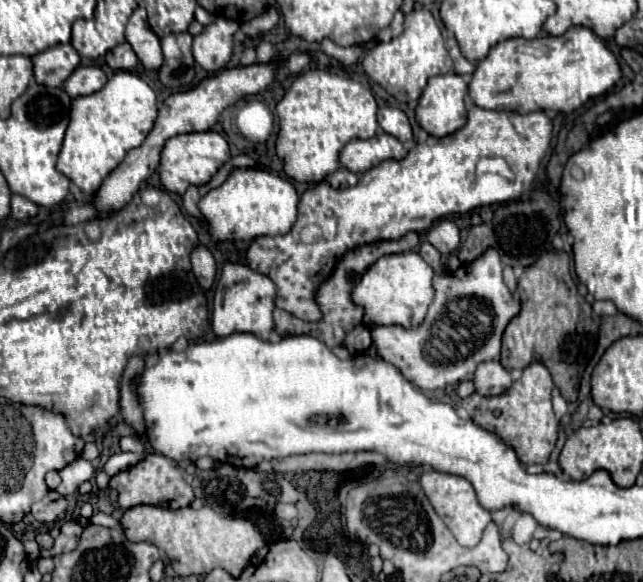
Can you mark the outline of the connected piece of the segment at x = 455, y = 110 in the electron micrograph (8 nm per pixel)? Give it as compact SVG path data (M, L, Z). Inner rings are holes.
M456 72L428 80L416 108L420 126L432 136L448 136L466 124L468 82Z

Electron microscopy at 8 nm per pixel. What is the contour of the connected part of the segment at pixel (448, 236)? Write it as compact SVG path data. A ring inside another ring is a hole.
M440 220L428 234L426 234L428 242L442 254L442 256L448 256L452 254L458 244L460 244L460 230L454 222L450 220Z

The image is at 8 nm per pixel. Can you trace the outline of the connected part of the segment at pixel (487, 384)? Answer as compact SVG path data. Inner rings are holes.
M496 360L482 362L476 368L476 392L490 396L490 394L502 394L512 384L510 372Z

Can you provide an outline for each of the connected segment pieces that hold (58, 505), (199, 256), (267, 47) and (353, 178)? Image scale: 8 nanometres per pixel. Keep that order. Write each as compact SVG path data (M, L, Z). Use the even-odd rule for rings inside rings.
M50 490L42 500L34 502L32 510L30 510L34 520L38 520L42 524L54 524L58 520L58 516L64 512L66 512L66 498L54 490Z
M198 246L194 248L192 252L192 270L194 270L194 276L200 284L200 288L204 292L208 292L216 280L216 264L214 264L214 258L210 254L208 248L204 246Z
M260 42L256 46L256 52L258 52L258 62L260 64L266 64L266 62L270 62L274 58L274 48L268 42Z
M340 168L340 170L336 170L334 174L326 176L326 182L328 182L332 188L336 188L336 190L344 190L344 188L354 186L354 184L358 182L358 176L352 174L352 172L346 170L346 168Z

